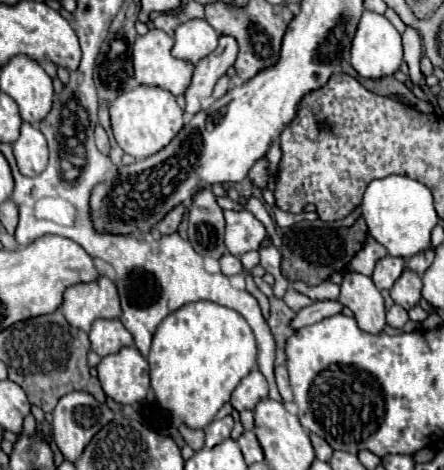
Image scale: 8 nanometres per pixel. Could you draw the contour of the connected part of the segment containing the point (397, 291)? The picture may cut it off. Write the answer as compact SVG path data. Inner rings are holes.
M405 268L403 274L399 276L399 280L391 288L391 298L395 300L395 304L403 306L405 310L411 310L421 300L421 286L423 286L421 276L417 272Z

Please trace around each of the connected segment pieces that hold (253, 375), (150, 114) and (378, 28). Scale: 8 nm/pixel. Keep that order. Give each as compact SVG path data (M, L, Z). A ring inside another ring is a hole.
M253 368L253 370L239 382L239 386L233 390L233 394L231 394L231 406L233 406L237 412L253 410L255 404L257 404L261 398L267 398L267 382L265 382L265 376L263 376L257 368Z
M137 86L125 94L119 94L113 100L109 112L117 144L125 154L131 154L135 158L153 156L157 150L165 148L183 128L183 110L179 108L177 98L169 94L169 90L161 90L159 86Z
M365 10L359 20L353 44L351 44L351 66L363 78L383 78L383 76L391 76L393 72L397 72L401 62L403 62L401 34L385 16Z

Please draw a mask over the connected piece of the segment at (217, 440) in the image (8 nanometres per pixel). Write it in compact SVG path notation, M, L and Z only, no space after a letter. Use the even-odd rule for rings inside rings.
M225 416L223 420L213 420L213 422L205 428L205 434L207 434L205 446L207 446L207 448L213 448L213 446L221 444L223 440L227 440L229 434L231 434L231 428L233 428L233 418L231 418L231 416Z

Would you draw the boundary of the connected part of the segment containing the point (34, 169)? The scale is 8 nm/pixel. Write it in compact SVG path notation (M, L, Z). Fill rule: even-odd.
M23 122L21 136L17 142L13 142L13 154L17 158L19 170L25 176L37 176L47 166L47 140L41 134L41 130L29 122Z

